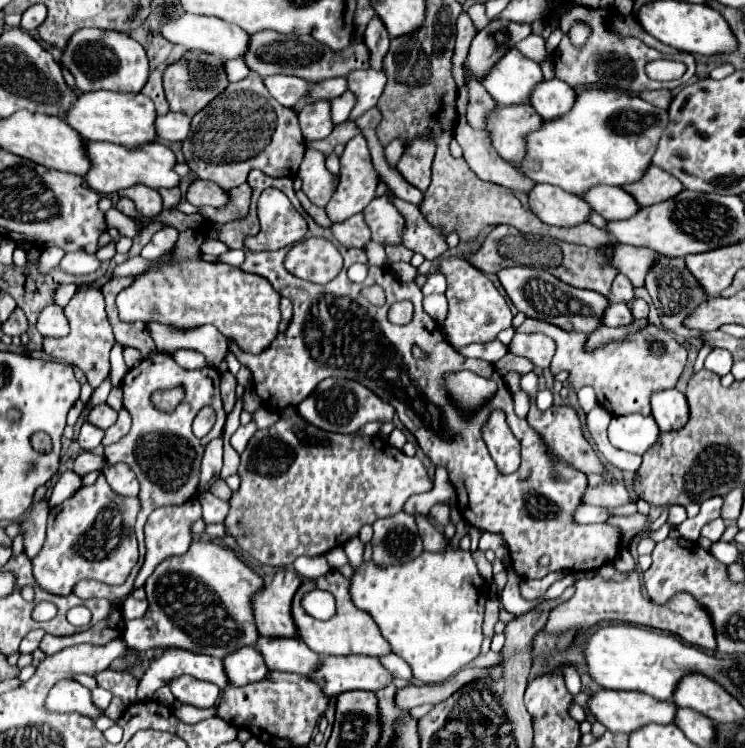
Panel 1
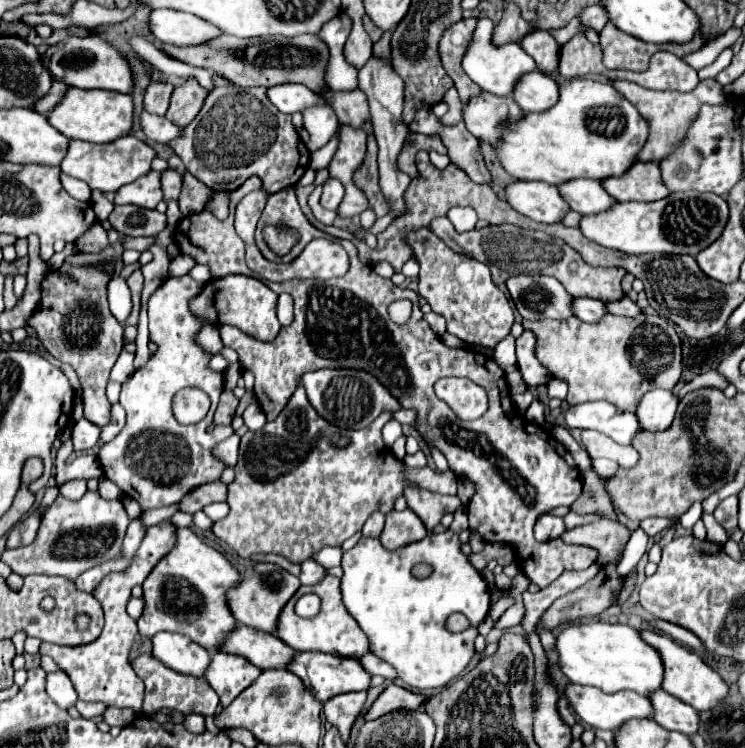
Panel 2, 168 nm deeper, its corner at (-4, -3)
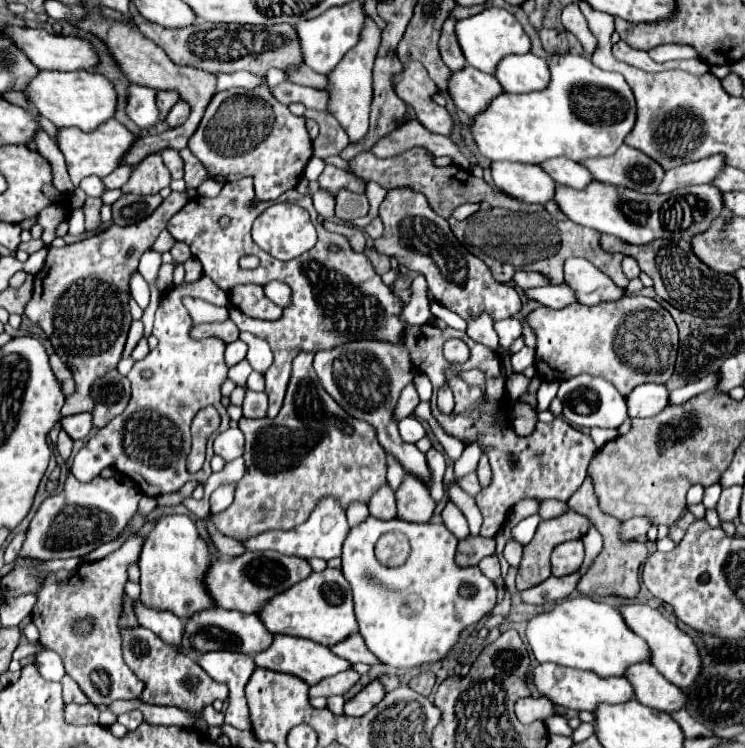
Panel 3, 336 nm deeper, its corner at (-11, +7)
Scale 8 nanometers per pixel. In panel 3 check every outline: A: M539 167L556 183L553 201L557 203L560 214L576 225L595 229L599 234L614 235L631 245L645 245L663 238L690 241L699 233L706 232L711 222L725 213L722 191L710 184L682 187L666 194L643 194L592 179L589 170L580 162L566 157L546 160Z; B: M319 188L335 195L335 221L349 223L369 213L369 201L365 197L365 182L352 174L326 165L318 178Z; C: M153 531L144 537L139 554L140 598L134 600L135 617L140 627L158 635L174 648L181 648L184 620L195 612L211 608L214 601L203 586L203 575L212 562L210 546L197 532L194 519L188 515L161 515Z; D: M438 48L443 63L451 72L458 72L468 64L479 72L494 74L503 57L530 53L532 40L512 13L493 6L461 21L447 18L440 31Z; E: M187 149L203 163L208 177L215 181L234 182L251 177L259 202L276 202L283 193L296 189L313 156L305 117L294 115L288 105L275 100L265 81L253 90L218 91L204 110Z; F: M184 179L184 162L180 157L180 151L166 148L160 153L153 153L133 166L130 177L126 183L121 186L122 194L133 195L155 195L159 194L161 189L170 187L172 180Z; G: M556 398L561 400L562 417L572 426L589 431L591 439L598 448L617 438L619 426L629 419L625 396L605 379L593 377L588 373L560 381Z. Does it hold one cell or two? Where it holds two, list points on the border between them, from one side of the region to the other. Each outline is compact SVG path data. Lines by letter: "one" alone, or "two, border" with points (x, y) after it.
A: two, border (592, 179), (583, 188), (572, 188), (565, 184), (556, 184)
B: two, border (364, 194), (343, 188), (335, 195)
C: two, border (140, 598), (144, 604), (160, 610), (172, 611), (183, 620)
D: two, border (457, 20), (454, 25), (454, 34), (466, 63)
E: one
F: two, border (161, 152), (162, 160), (172, 179)
G: two, border (617, 430), (594, 426), (589, 431)

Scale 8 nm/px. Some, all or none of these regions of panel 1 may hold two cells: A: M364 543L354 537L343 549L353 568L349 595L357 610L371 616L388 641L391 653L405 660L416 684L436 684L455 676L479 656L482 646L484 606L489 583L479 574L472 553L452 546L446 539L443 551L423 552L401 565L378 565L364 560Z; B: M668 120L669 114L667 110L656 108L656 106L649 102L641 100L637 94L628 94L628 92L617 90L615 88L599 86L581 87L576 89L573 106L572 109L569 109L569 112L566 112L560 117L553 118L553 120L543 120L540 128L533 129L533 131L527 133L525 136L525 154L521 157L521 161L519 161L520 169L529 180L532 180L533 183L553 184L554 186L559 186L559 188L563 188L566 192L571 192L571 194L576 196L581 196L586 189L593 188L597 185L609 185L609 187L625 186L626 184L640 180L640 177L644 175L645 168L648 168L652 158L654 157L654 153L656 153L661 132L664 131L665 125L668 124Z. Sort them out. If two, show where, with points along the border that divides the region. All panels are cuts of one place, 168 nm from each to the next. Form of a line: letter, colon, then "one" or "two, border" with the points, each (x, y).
A: one
B: one

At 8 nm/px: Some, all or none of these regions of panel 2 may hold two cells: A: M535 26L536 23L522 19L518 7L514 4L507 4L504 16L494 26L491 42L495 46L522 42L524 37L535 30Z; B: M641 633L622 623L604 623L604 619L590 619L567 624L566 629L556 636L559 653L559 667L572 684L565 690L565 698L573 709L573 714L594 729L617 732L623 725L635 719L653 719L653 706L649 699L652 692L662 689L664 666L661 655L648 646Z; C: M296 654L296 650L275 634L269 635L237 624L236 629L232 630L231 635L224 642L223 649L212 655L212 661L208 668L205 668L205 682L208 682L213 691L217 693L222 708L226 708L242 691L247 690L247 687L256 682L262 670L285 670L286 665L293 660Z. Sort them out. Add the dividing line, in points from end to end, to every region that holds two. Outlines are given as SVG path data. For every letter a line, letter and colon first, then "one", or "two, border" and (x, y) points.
A: one
B: two, border (572, 684), (596, 686), (608, 693), (624, 689), (634, 690), (648, 697)
C: two, border (220, 651), (240, 654), (261, 670)

